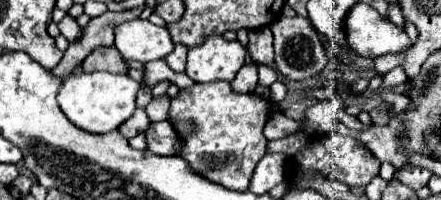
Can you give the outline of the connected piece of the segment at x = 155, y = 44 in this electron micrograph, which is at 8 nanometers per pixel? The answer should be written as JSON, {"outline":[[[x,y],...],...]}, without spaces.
{"outline":[[[137,18],[115,28],[115,48],[125,60],[161,60],[173,46],[175,42],[171,40],[167,28],[159,28],[149,20]]]}

